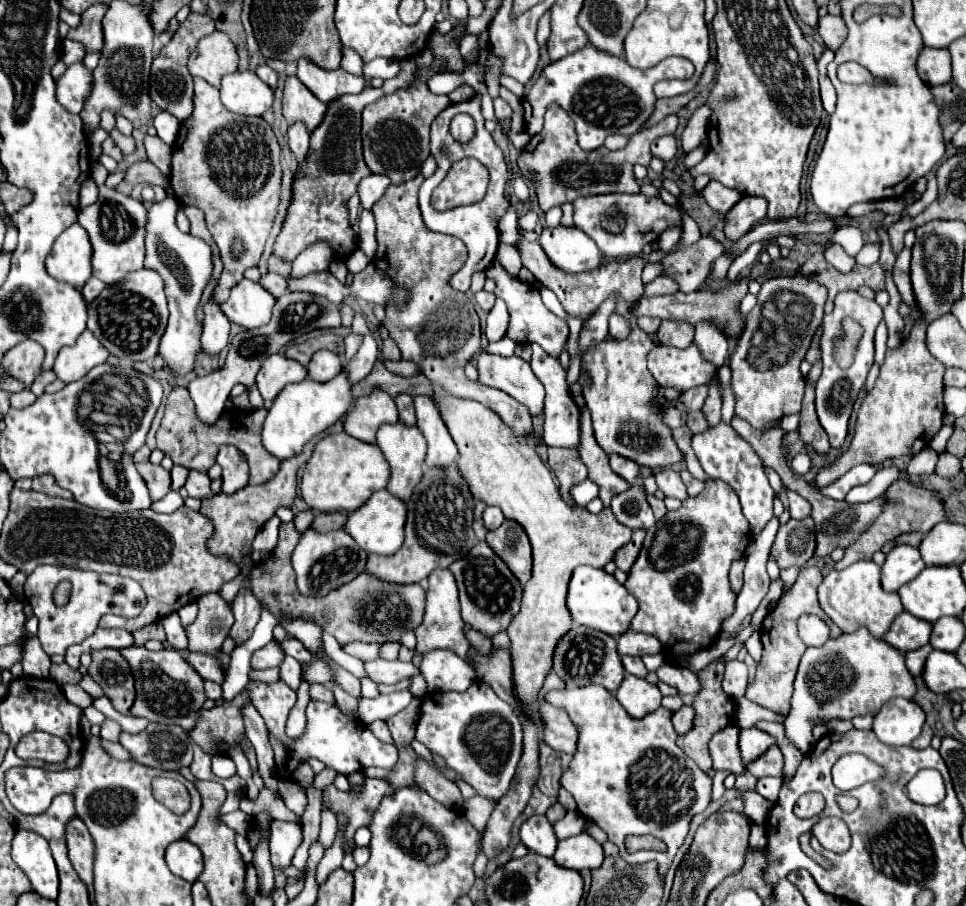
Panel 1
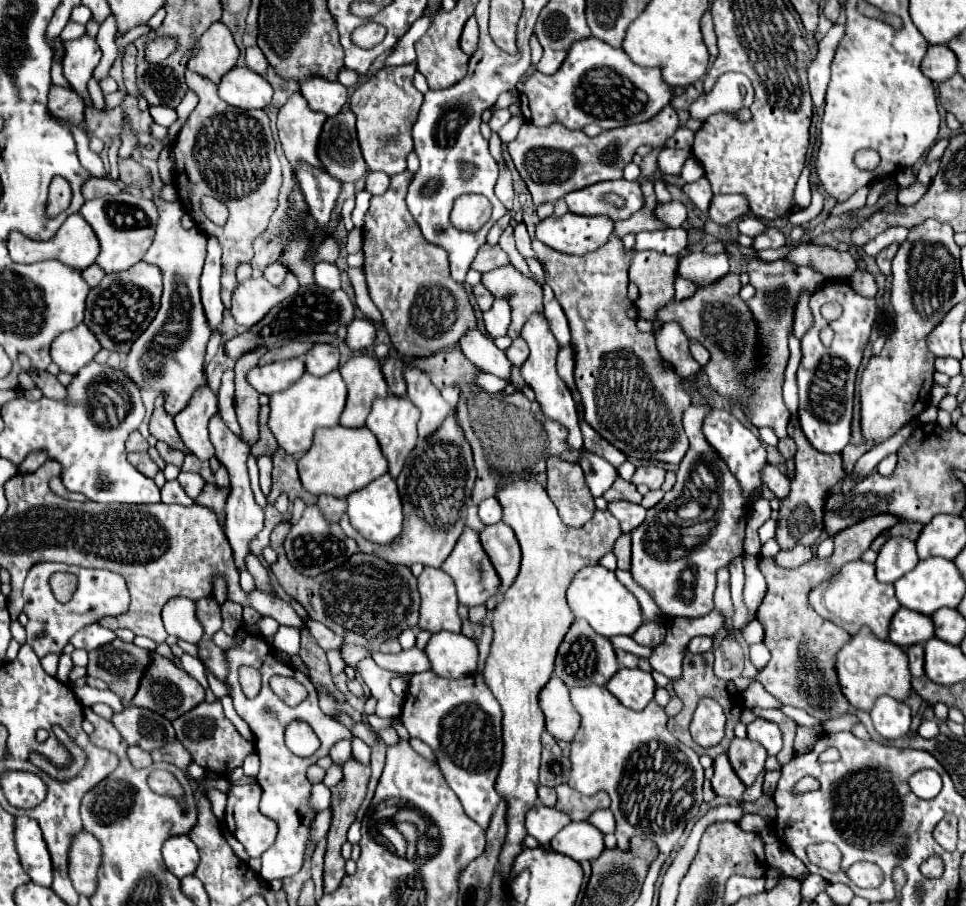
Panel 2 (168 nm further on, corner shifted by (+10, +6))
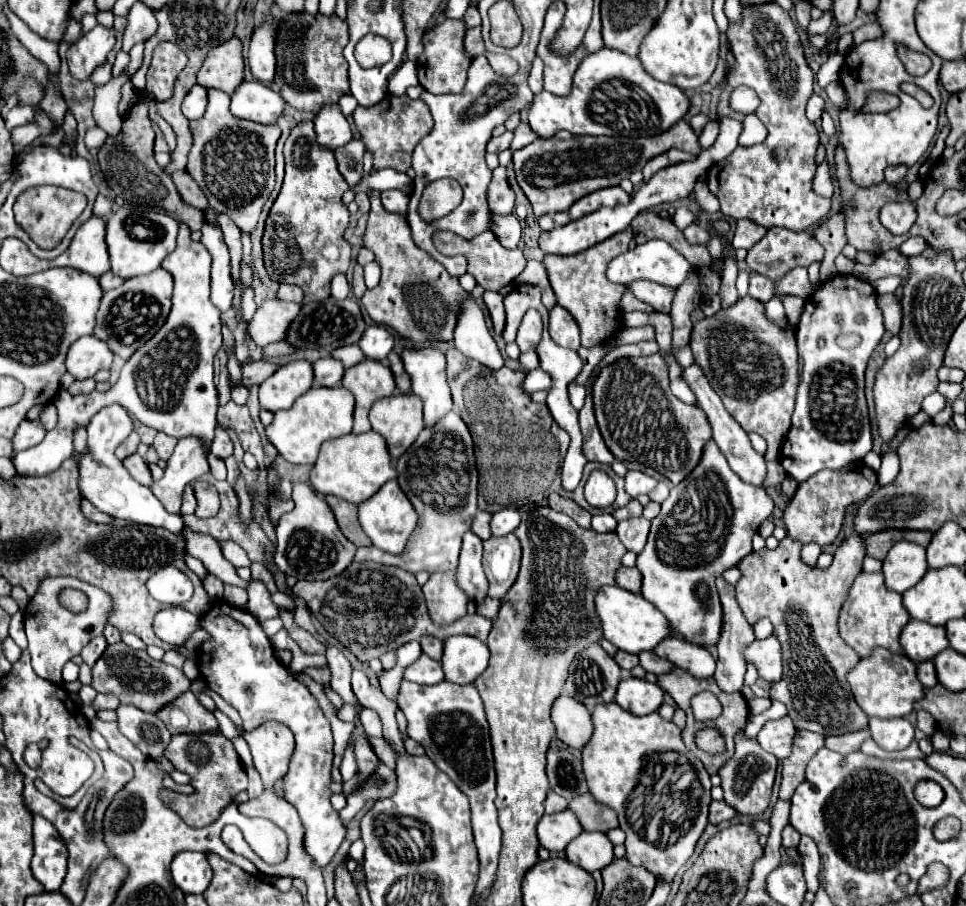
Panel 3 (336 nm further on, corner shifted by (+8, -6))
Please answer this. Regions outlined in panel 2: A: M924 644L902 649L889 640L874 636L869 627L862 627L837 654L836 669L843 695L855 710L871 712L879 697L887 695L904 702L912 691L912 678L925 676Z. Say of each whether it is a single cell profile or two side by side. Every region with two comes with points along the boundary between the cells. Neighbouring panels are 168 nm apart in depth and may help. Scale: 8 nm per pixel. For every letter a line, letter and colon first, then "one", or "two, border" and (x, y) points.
A: two, border (906, 650), (905, 655), (912, 677)

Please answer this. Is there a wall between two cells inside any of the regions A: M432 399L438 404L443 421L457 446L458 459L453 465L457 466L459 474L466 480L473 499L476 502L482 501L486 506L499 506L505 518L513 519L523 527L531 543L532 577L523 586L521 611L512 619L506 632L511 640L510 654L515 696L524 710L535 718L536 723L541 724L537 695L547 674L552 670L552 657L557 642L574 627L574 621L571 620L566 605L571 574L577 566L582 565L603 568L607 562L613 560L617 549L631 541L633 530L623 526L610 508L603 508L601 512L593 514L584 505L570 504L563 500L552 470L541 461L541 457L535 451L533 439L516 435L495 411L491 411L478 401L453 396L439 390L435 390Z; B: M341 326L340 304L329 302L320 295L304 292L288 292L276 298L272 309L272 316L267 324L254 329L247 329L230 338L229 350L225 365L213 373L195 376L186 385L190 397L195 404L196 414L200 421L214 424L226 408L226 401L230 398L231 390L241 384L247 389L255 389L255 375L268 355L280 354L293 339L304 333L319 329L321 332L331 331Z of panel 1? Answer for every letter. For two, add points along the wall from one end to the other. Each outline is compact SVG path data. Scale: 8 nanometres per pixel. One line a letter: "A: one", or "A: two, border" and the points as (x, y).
A: one
B: one

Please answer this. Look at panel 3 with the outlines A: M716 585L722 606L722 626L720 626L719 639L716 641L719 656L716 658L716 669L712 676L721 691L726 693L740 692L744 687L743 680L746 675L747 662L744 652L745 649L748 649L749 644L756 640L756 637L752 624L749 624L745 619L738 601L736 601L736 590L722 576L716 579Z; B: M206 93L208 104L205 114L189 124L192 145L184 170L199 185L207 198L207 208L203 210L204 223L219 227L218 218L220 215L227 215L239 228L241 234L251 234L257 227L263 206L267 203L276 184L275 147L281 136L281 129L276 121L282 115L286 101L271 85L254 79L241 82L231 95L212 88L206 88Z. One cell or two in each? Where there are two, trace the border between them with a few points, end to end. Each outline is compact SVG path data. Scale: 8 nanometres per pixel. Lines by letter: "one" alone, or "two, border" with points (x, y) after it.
A: one
B: two, border (230, 95), (229, 109), (236, 116), (262, 124), (275, 124)

